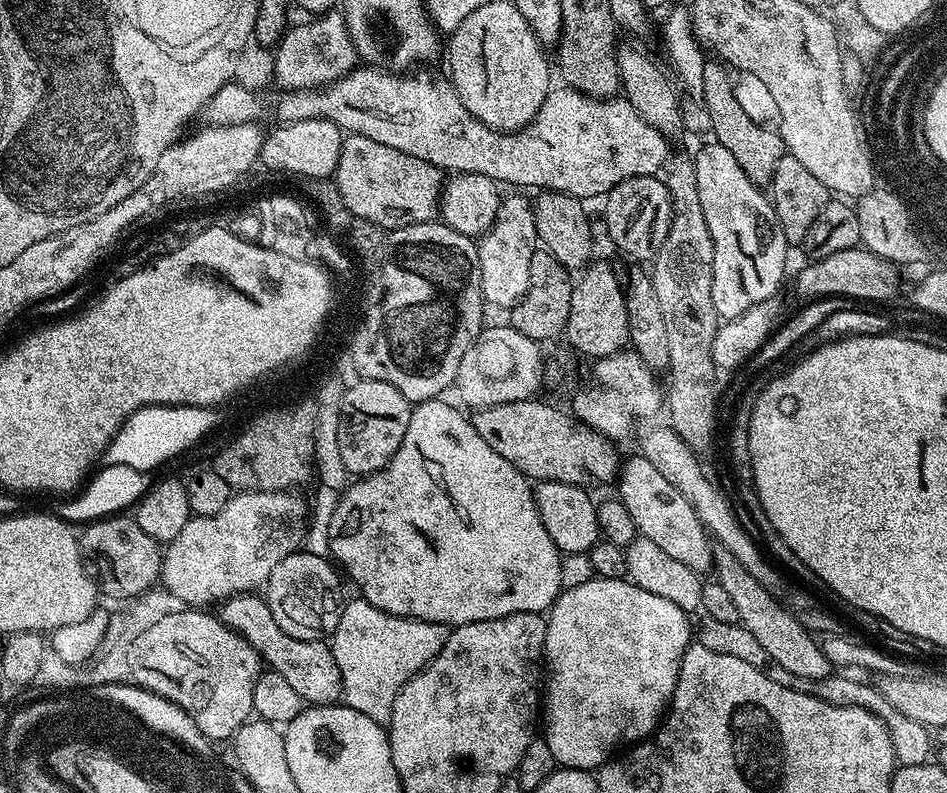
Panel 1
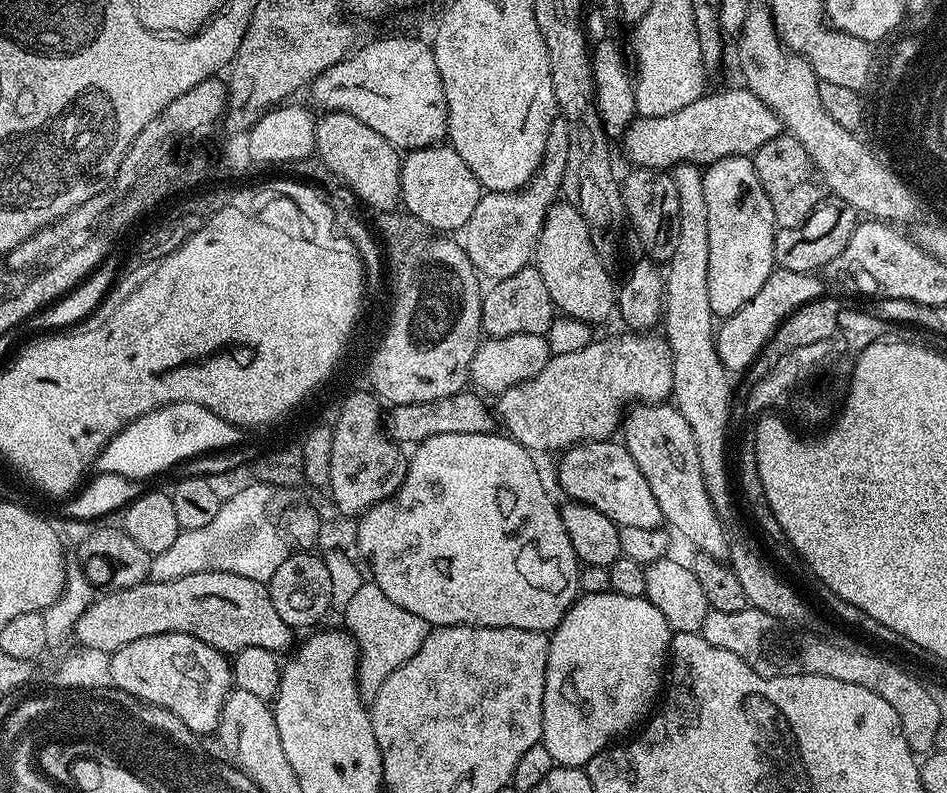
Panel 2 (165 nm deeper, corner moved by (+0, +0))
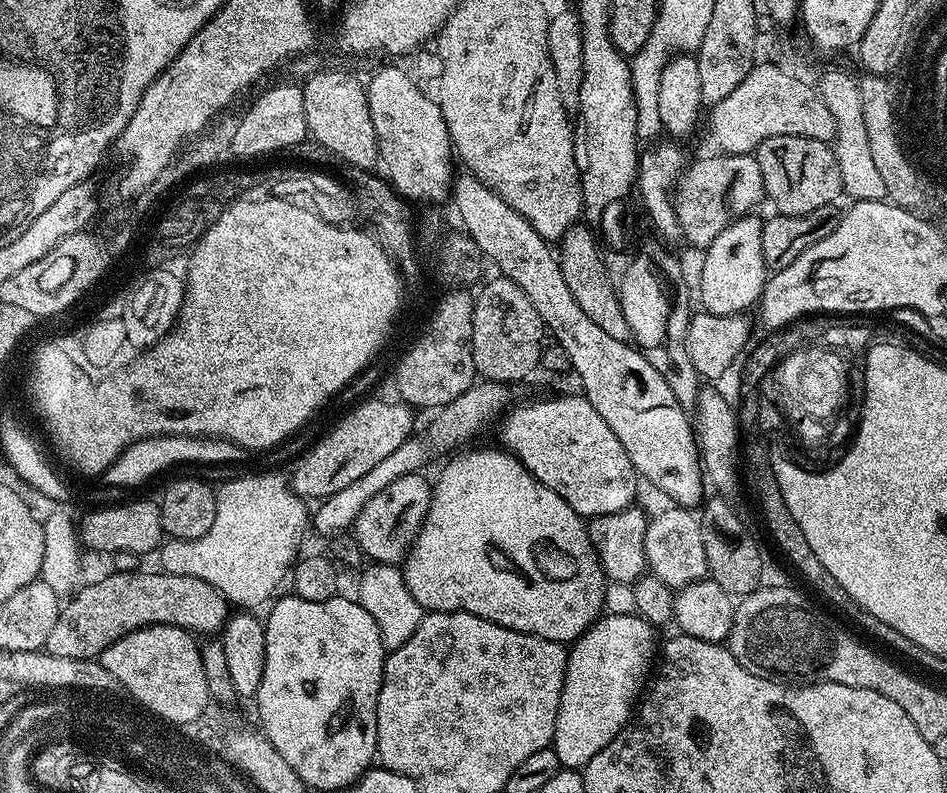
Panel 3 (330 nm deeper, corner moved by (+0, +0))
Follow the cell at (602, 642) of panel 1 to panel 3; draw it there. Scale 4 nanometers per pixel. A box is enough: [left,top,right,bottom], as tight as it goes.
[550,614,658,770]

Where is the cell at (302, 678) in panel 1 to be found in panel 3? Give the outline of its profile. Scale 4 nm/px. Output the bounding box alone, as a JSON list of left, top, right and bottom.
[44,571,230,661]

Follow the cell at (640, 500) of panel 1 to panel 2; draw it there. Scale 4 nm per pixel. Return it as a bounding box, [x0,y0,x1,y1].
[556,438,664,528]

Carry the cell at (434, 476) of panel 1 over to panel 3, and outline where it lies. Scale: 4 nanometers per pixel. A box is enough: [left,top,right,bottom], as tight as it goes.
[403,448,606,646]

